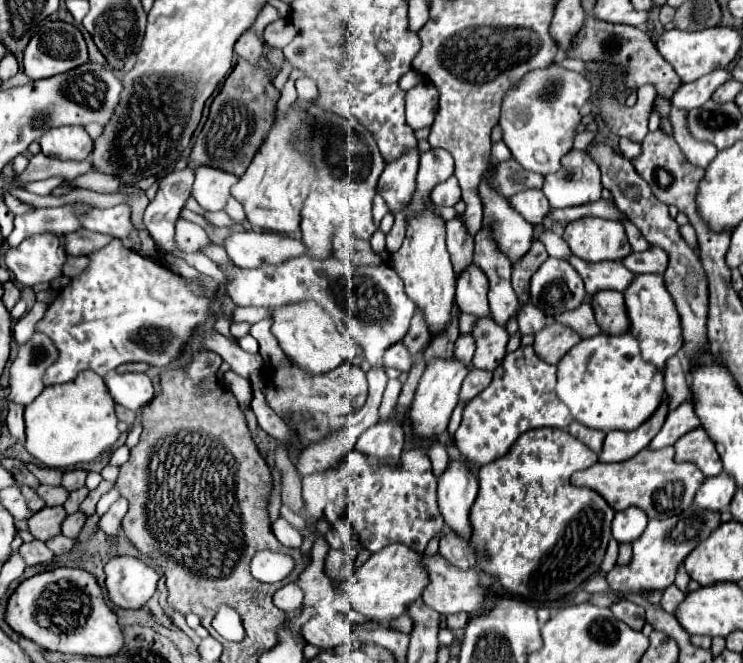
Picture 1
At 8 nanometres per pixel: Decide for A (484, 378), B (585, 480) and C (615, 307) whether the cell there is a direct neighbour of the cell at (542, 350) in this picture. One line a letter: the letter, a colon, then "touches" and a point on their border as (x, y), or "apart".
A: apart
B: apart
C: apart

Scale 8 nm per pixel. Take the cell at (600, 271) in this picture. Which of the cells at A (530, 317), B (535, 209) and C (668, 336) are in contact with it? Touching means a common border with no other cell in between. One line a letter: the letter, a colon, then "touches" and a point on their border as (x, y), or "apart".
A: apart
B: apart
C: touches (629, 283)

